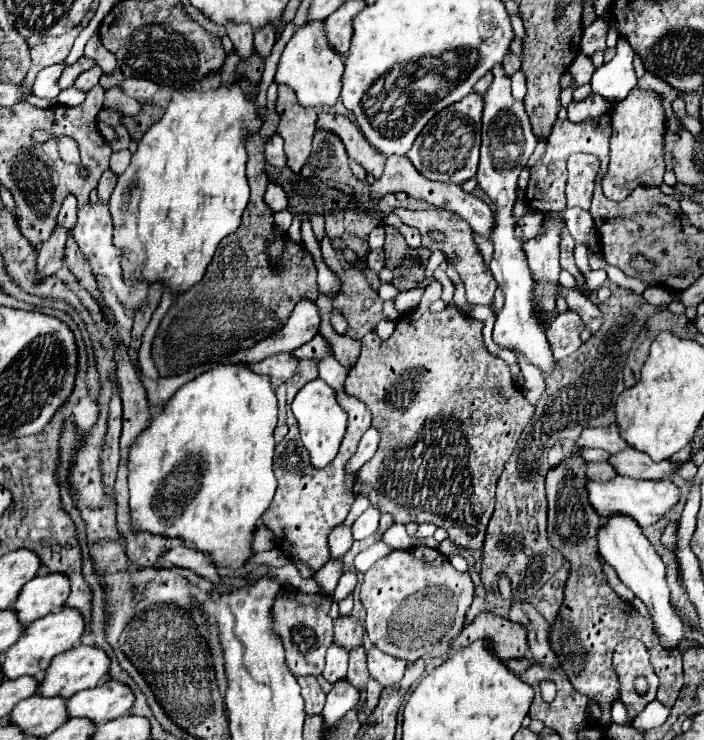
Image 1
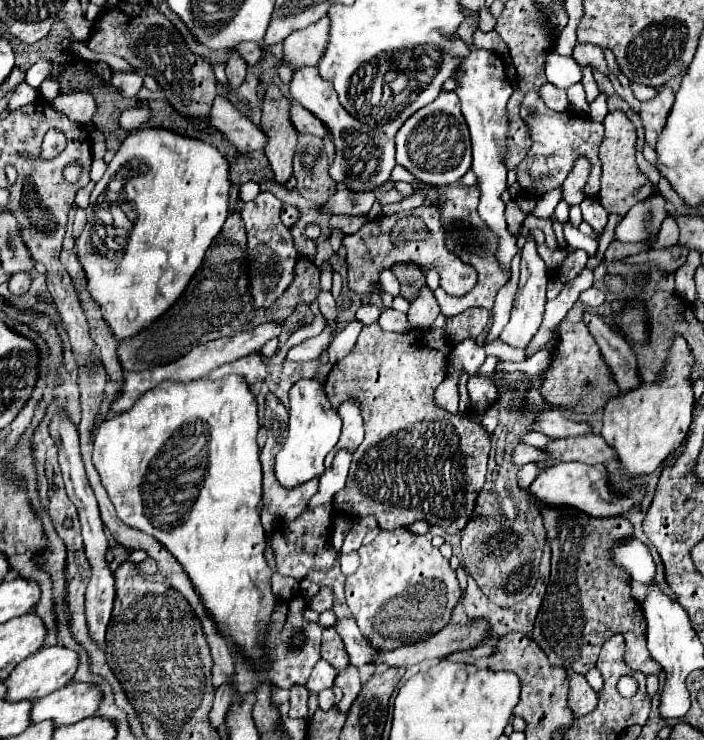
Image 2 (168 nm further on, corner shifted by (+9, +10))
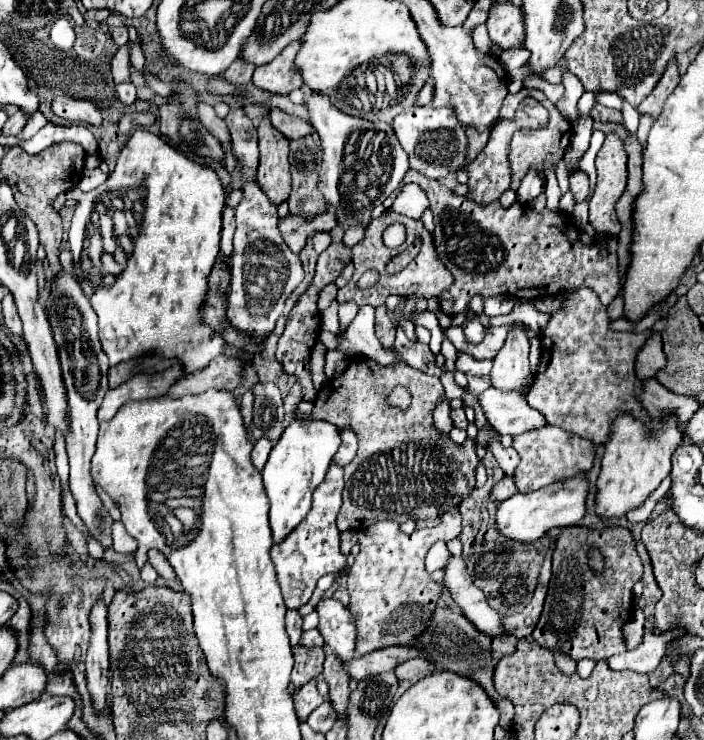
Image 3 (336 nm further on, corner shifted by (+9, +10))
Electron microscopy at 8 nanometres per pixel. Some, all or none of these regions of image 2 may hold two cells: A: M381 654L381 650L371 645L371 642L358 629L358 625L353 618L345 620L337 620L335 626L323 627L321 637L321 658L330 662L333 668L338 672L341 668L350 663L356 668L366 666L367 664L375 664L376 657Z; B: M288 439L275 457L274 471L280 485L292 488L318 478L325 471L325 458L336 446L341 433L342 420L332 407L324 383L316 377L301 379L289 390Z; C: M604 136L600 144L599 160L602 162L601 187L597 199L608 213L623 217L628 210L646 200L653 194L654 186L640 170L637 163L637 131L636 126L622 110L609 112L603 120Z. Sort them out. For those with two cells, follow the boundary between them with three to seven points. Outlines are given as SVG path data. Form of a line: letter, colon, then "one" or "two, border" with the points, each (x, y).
A: two, border (336, 626), (336, 631), (348, 654), (349, 662)
B: one
C: one

